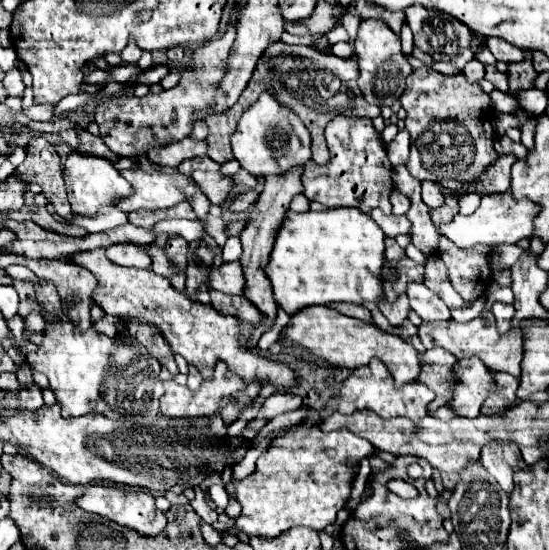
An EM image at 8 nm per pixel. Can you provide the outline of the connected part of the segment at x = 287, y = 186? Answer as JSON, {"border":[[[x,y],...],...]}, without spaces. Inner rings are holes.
{"border":[[[292,169],[292,173],[280,173],[276,177],[268,177],[266,179],[266,187],[262,191],[262,195],[258,197],[254,209],[250,211],[248,215],[248,223],[246,227],[242,229],[240,233],[240,241],[242,241],[242,255],[240,255],[240,265],[244,269],[244,279],[246,279],[246,285],[244,285],[244,297],[256,305],[260,309],[260,313],[264,313],[264,321],[260,321],[260,325],[254,329],[254,333],[248,337],[248,349],[254,349],[258,345],[258,339],[262,333],[266,333],[272,325],[274,325],[274,319],[276,319],[276,303],[274,303],[274,297],[272,297],[272,287],[270,287],[270,281],[266,279],[264,275],[264,267],[268,263],[268,257],[270,257],[270,251],[272,251],[272,243],[274,243],[274,237],[276,237],[276,231],[280,229],[282,225],[282,219],[284,219],[284,211],[288,211],[288,205],[292,201],[292,197],[296,193],[300,193],[304,187],[302,187],[302,171],[304,169]]]}

